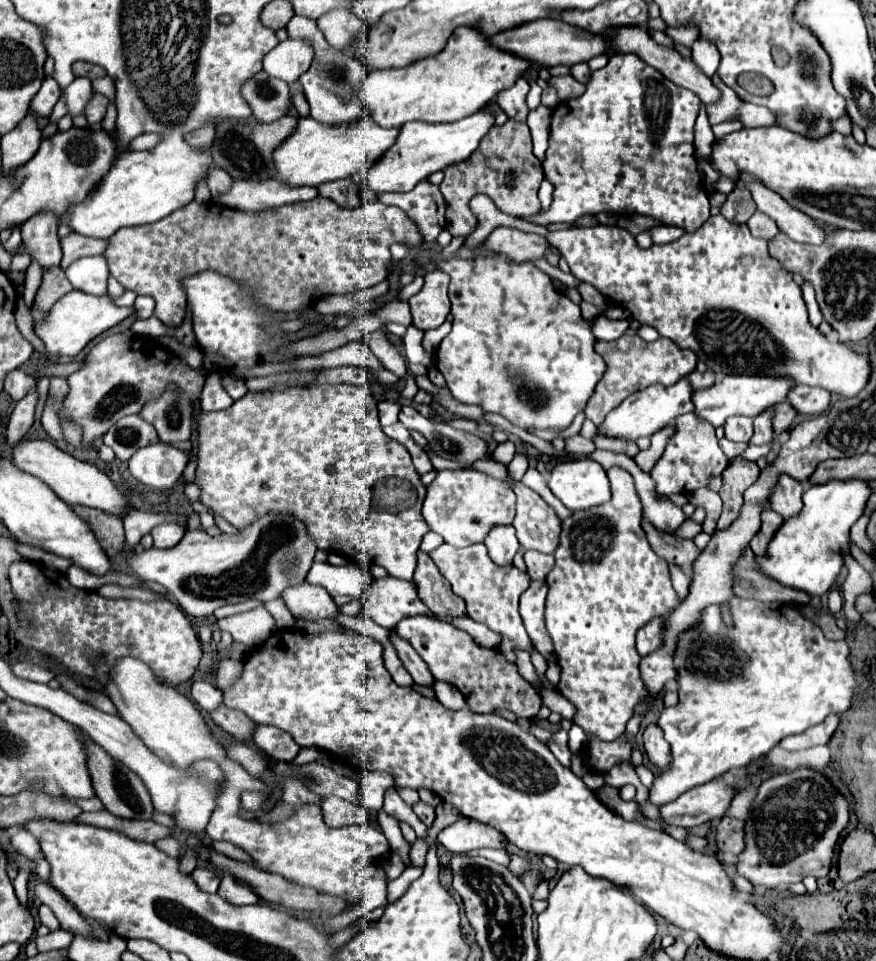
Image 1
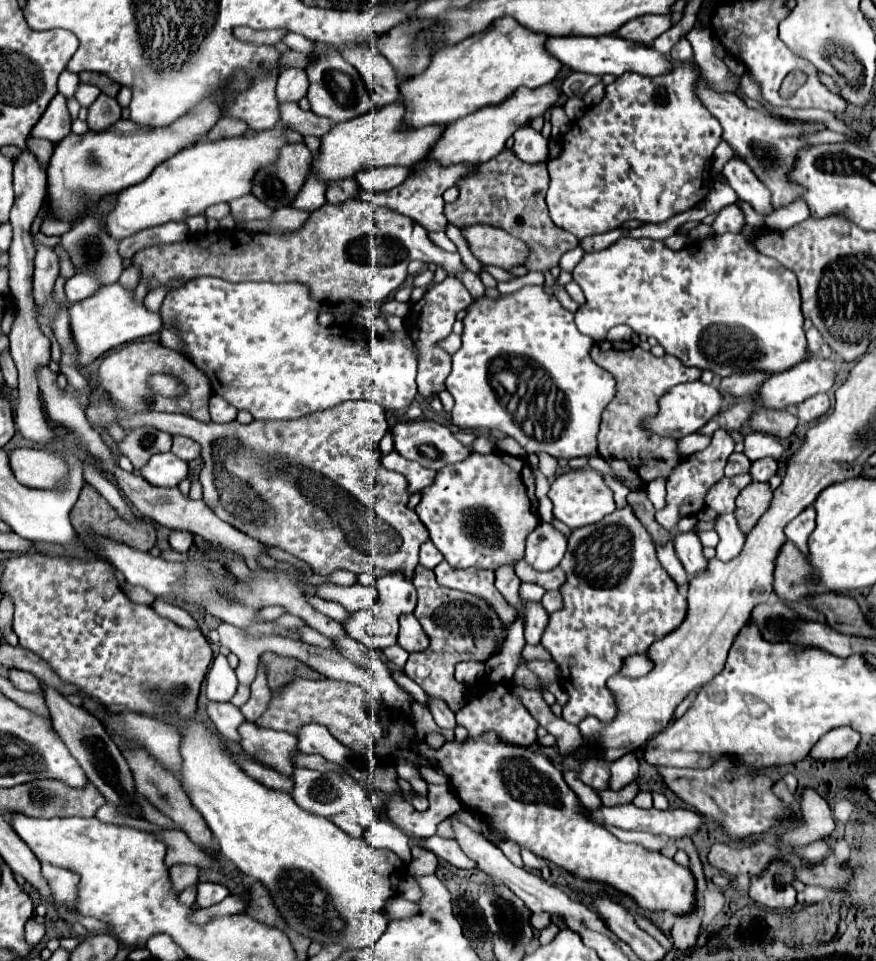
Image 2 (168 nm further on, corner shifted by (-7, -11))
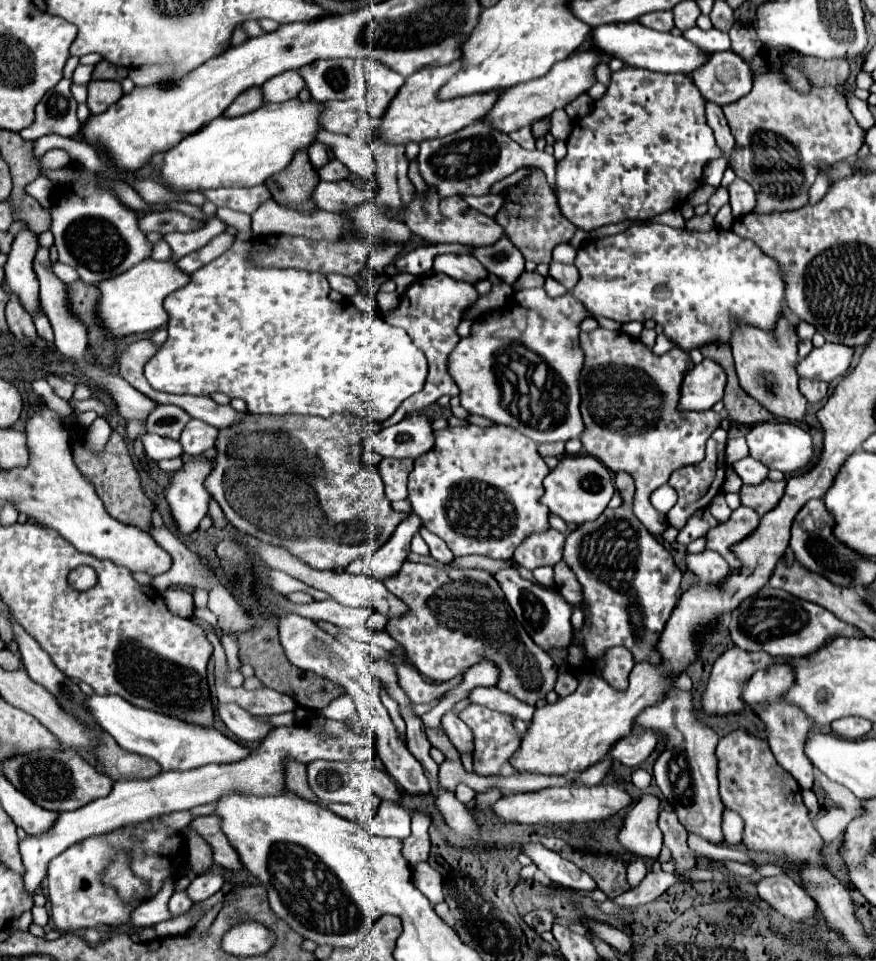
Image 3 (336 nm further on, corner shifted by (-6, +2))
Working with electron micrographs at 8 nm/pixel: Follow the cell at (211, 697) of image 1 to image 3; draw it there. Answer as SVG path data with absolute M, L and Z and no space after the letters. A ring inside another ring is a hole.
M219 704L217 710L225 726L241 740L261 742L271 732L269 724L265 724L259 716L253 716L247 710L239 708L237 704Z

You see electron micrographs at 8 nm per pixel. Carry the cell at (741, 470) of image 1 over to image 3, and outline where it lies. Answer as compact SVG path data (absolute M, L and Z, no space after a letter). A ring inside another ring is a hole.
M765 480L757 486L743 486L741 488L741 504L757 510L763 516L779 504L779 500L785 494L785 484L787 484L785 480L781 480L781 482Z

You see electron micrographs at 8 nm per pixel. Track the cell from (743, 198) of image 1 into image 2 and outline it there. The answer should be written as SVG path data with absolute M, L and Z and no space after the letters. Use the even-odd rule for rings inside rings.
M732 203L732 205L728 205L728 207L724 207L720 213L718 213L718 217L716 217L716 221L712 223L712 229L716 231L716 233L742 233L742 229L744 229L744 225L746 225L746 217L744 217L744 213L742 213L742 209L736 205L736 203Z

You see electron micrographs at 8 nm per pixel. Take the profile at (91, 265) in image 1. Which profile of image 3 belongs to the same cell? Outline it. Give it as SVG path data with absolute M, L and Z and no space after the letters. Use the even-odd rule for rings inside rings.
M53 262L53 264L51 264L51 270L53 270L53 274L55 274L59 280L63 280L65 284L77 280L77 272L75 272L71 266L65 266L65 264L61 264L61 262Z

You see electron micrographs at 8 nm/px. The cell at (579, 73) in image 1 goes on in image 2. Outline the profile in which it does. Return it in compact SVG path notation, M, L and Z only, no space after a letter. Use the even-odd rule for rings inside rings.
M596 83L596 85L594 85L582 99L584 99L584 103L586 103L588 107L592 107L592 105L600 103L602 97L604 97L604 85L602 85L602 83Z

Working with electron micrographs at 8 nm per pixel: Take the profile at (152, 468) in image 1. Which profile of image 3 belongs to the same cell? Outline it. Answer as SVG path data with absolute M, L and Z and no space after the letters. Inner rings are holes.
M143 434L143 446L145 446L145 454L159 462L159 460L169 460L169 458L177 458L183 454L181 450L181 444L177 440L169 440L169 438L163 438L163 436L157 436L157 434Z

